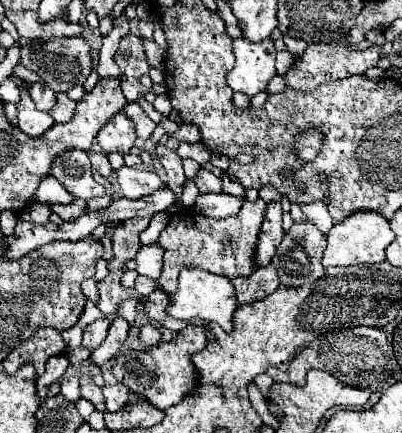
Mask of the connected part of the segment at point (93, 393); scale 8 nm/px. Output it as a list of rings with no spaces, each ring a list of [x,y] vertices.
[[[86,375],[86,377],[80,377],[80,389],[82,389],[82,397],[88,399],[96,411],[104,413],[106,407],[104,407],[104,395],[102,395],[102,389],[98,385],[92,383],[92,379]]]

